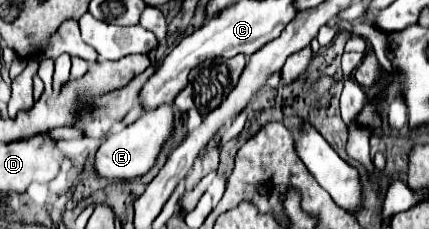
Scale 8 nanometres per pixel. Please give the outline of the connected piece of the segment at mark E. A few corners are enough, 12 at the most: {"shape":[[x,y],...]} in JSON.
{"shape":[[159,106],[103,140],[95,172],[143,176],[173,132],[173,106]]}

